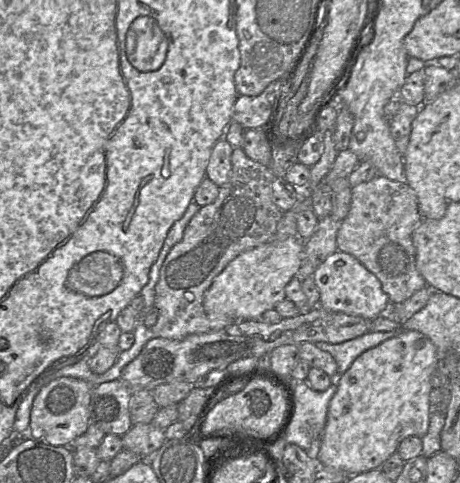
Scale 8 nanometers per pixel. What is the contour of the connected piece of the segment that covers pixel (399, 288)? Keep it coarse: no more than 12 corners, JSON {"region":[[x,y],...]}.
{"region":[[382,175],[351,189],[337,249],[393,304],[427,286],[413,189]]}

